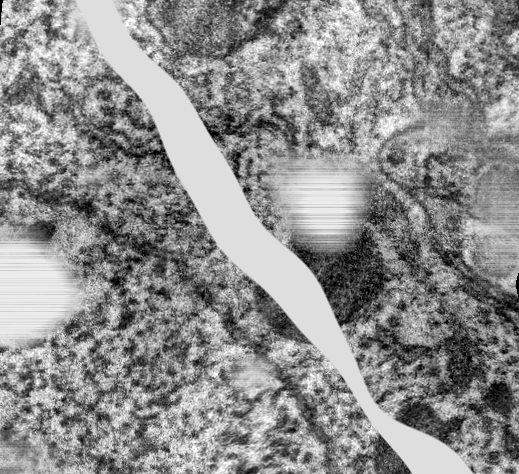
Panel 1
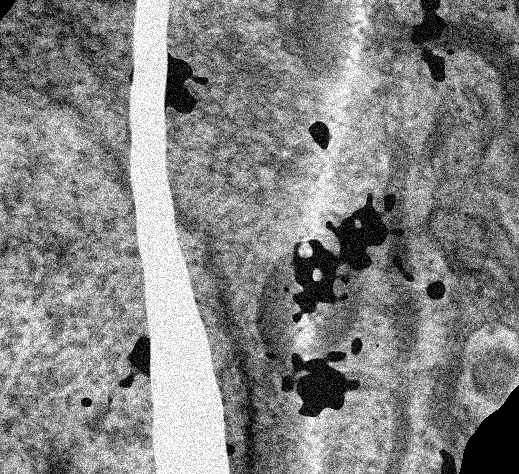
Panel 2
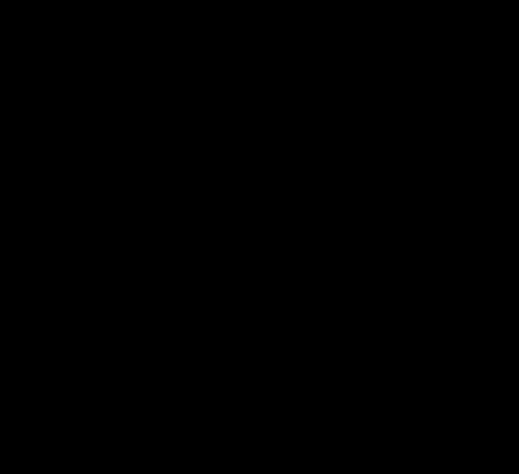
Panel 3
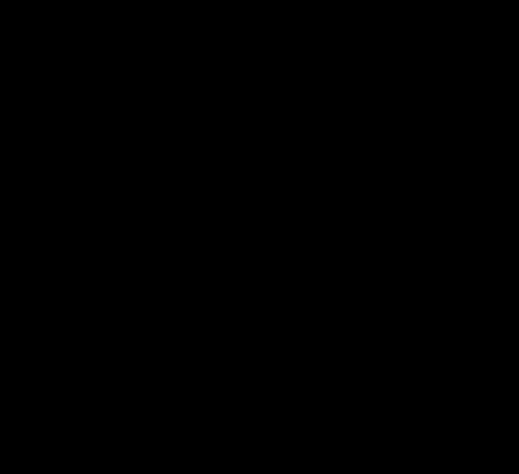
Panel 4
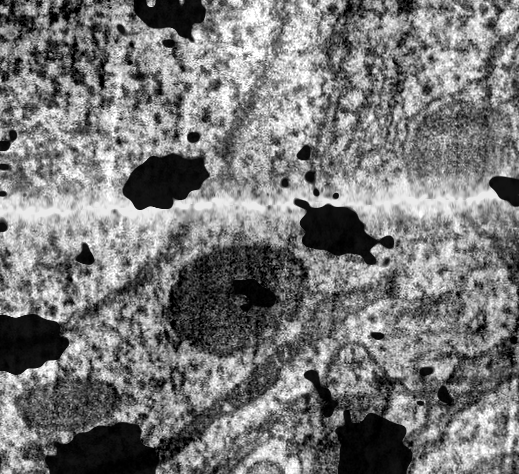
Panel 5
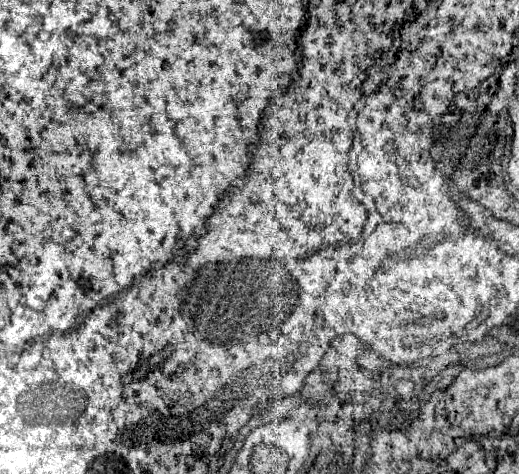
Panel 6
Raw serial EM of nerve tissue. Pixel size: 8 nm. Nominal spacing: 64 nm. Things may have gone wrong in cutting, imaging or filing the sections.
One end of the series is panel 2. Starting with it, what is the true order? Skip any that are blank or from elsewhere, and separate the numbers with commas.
2, 5, 1, 6

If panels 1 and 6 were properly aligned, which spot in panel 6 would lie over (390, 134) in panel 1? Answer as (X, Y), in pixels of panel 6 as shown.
(369, 346)

